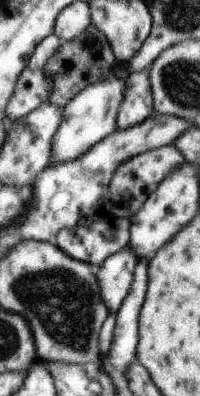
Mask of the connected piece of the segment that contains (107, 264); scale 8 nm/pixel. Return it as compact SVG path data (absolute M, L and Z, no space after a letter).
M126 246L121 251L115 251L109 255L94 268L99 285L99 295L114 315L120 310L121 303L131 290L132 275L135 273L136 264L137 257Z

